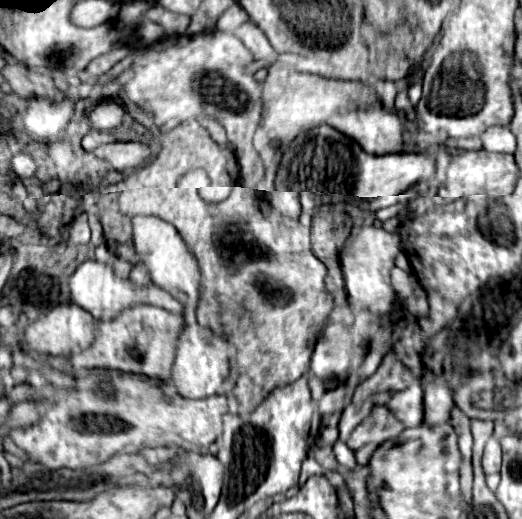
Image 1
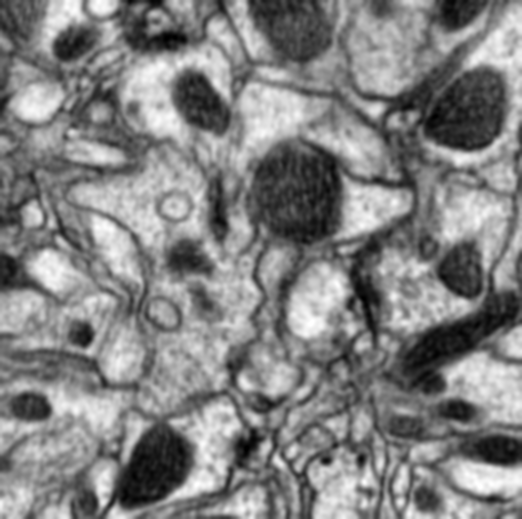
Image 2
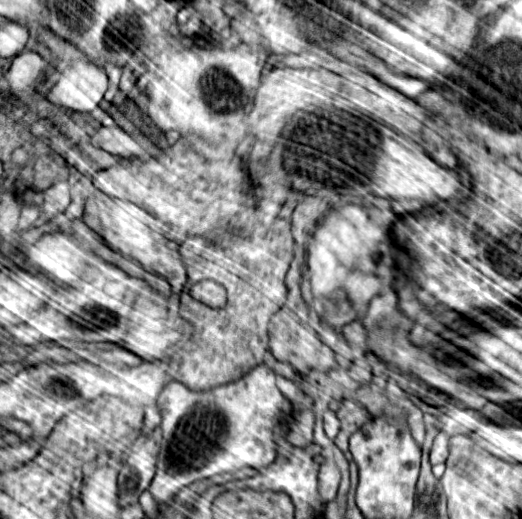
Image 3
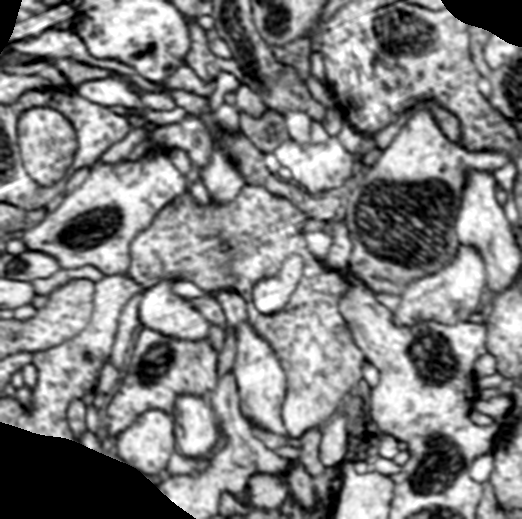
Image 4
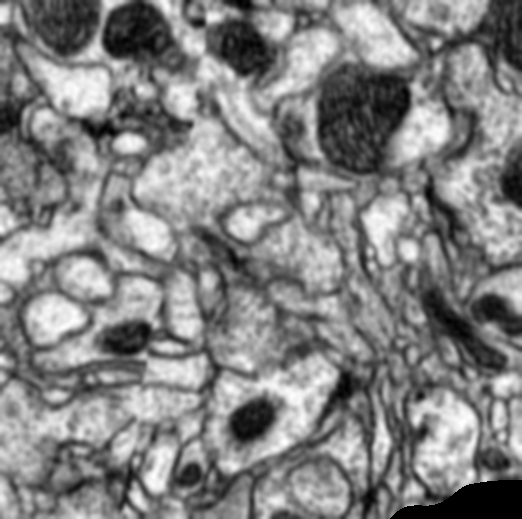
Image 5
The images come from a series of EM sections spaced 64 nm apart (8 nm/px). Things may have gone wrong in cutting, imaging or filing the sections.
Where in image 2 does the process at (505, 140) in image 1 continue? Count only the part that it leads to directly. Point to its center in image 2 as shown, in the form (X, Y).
(503, 175)

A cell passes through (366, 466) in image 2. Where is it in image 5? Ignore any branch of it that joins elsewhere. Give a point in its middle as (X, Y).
(445, 433)

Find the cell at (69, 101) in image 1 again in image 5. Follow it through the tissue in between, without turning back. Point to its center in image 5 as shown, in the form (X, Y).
(80, 91)

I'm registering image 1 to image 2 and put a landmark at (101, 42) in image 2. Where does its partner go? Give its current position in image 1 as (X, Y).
(92, 50)

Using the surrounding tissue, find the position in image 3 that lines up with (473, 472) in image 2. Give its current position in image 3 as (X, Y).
(512, 439)

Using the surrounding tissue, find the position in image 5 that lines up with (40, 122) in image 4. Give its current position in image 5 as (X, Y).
(337, 501)

